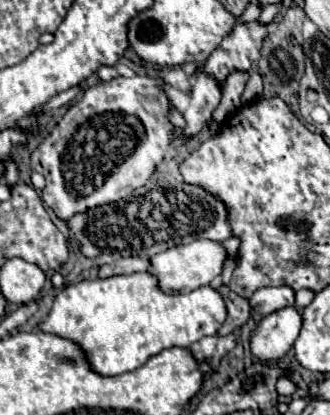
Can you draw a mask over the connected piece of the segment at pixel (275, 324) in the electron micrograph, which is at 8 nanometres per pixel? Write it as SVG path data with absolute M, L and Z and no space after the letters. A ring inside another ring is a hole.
M285 307L267 315L251 333L249 349L261 363L277 363L295 343L301 331L301 315L295 307Z

